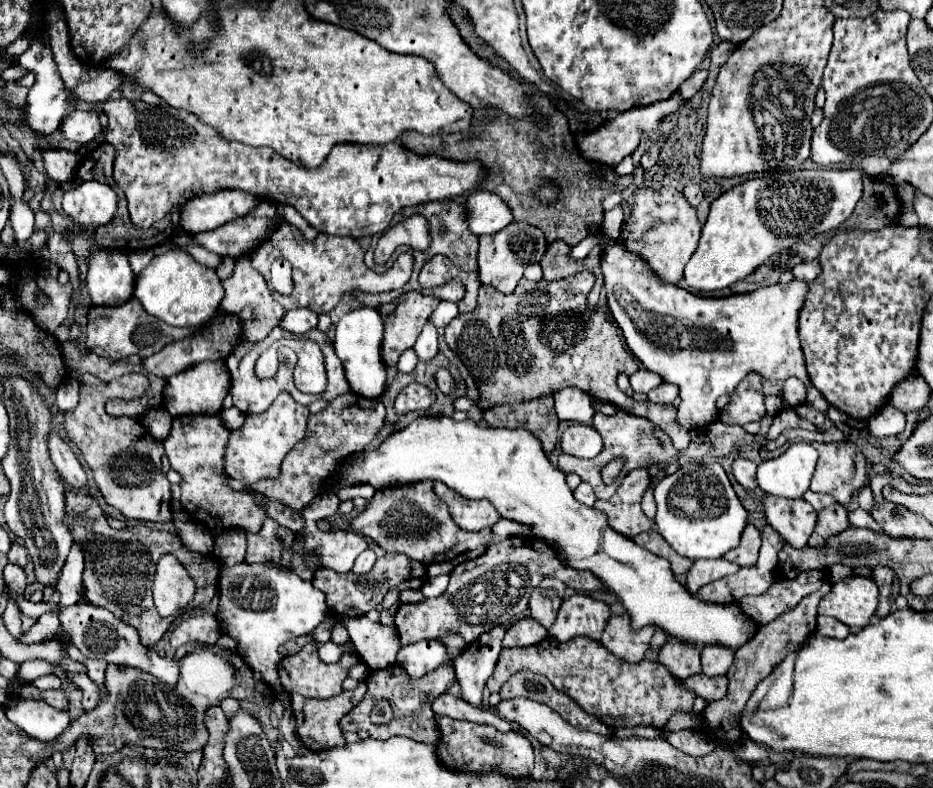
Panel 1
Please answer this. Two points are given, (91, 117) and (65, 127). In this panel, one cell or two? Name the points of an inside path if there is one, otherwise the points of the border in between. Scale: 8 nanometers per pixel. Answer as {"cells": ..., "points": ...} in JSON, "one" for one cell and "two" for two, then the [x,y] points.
{"cells":"one","points":[[80,127]]}

